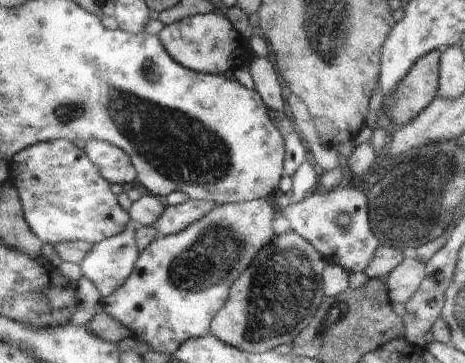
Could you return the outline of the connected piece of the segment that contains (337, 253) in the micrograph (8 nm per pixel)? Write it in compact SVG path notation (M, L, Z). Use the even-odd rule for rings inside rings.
M348 186L337 188L335 191L316 189L313 195L305 196L300 202L290 203L281 212L291 230L307 239L316 251L322 253L326 259L331 259L334 265L345 267L350 273L364 272L380 244L370 227L368 197L358 187ZM342 213L350 217L348 225L344 227L337 223Z

